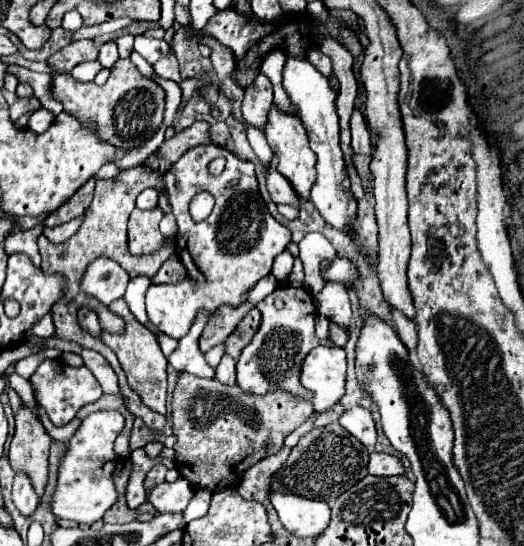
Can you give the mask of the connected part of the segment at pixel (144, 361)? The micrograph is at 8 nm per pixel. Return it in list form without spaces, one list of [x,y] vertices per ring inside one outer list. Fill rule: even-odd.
[[[123,298],[115,300],[109,306],[109,310],[113,310],[119,316],[123,316],[125,322],[127,322],[127,328],[125,328],[123,334],[103,332],[101,340],[117,354],[117,358],[119,358],[119,362],[121,362],[125,374],[127,374],[129,386],[141,396],[143,404],[147,408],[151,408],[153,412],[165,414],[167,412],[167,408],[165,408],[165,404],[167,404],[167,358],[161,352],[157,336],[131,314],[131,310],[129,310],[129,306],[127,306],[127,302]]]

